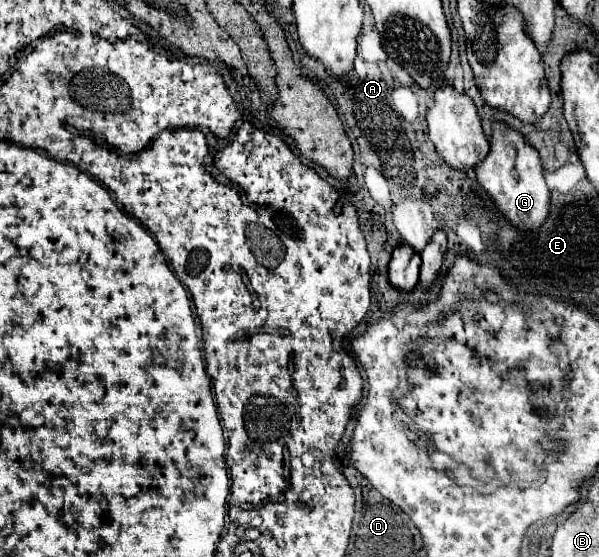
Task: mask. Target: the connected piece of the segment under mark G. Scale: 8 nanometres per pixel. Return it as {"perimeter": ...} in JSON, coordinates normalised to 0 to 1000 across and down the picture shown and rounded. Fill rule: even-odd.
{"perimeter":[[[835,228],[821,239],[818,275],[811,278],[808,289],[801,289],[791,300],[795,321],[821,350],[831,375],[845,386],[845,393],[858,408],[865,408],[865,411],[885,411],[885,408],[898,411],[912,397],[915,375],[918,375],[918,346],[915,346],[912,325],[908,325],[902,282],[898,282],[898,271],[868,239],[858,239],[855,246],[858,246],[855,257],[858,257],[861,268],[841,250],[841,235]],[[861,271],[865,271],[865,278],[861,278]],[[858,293],[861,293],[861,307],[865,307],[868,321],[861,321],[855,314]]]}

